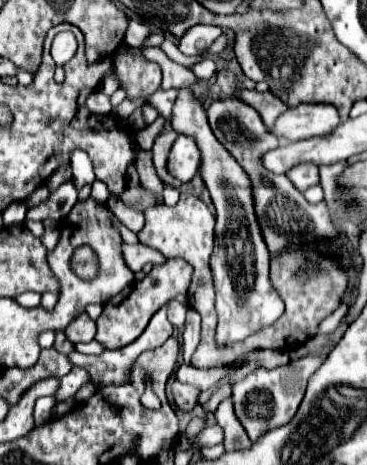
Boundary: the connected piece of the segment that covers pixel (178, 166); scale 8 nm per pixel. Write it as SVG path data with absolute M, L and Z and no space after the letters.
M177 136L167 160L169 174L185 184L197 174L199 162L201 162L201 154L197 150L195 140L189 136Z

